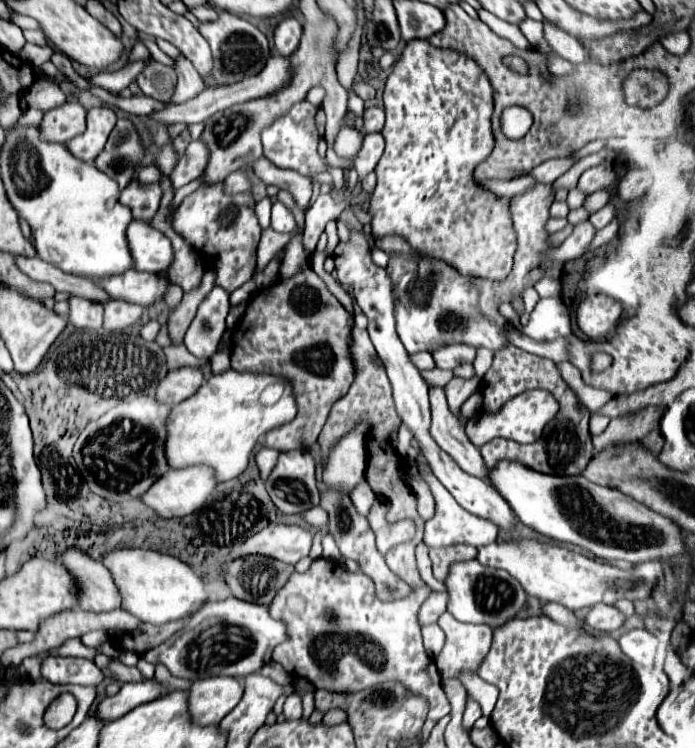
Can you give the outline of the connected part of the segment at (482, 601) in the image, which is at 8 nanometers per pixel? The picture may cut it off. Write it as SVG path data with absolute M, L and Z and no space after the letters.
M476 560L454 562L448 570L444 586L448 594L448 612L460 622L488 624L490 628L496 628L516 618L528 606L526 592L506 570L488 568Z

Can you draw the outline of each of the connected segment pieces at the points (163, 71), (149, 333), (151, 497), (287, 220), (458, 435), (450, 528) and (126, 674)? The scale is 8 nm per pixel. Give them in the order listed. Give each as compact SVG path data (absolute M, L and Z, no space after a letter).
M148 58L148 64L138 74L136 82L146 96L152 96L160 102L168 102L176 88L176 74L174 74L174 68L164 66L154 58Z
M148 320L146 324L140 326L140 332L138 332L138 334L140 334L144 340L154 340L158 328L160 328L160 324L158 324L156 320Z
M190 466L184 470L168 470L166 474L162 474L162 478L158 478L158 482L154 482L154 486L150 486L150 490L146 490L146 494L142 494L140 502L144 502L148 508L152 508L162 518L188 516L204 506L206 498L212 494L216 484L218 482L214 478L214 472L208 466Z
M282 202L272 205L270 226L276 232L290 232L292 228L296 228L294 216L290 214L290 210Z
M430 388L430 406L432 406L430 434L436 440L436 444L446 454L450 454L464 472L488 480L488 468L480 456L480 450L466 438L464 426L450 412L442 388Z
M418 464L420 474L424 476L426 484L432 490L432 496L436 500L436 514L434 518L430 518L426 522L426 532L424 532L424 542L428 546L444 546L444 544L470 544L470 546L486 546L490 542L496 540L498 536L498 526L494 522L488 522L486 518L478 518L474 514L470 514L468 510L464 510L452 496L450 492L438 482L438 478L432 474L432 470L426 464Z
M96 654L94 662L104 672L106 678L114 678L114 680L124 682L124 684L126 682L146 682L146 678L140 674L138 668L128 668L118 658L108 658L104 654Z

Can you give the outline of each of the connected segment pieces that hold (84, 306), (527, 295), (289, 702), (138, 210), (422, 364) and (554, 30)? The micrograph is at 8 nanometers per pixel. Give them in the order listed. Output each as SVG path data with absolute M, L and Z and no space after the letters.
M72 296L70 300L70 322L78 330L100 330L102 328L102 304L86 298Z
M528 287L523 293L524 314L520 317L520 324L526 326L529 320L530 313L540 299L538 293L533 287Z
M288 696L284 702L284 710L282 714L286 716L286 720L298 720L302 718L302 700L298 696Z
M136 178L120 194L120 202L132 210L134 220L144 220L144 222L148 222L156 214L160 198L162 190L158 184L140 184Z
M418 352L418 354L412 354L410 360L414 360L414 366L418 366L418 370L434 368L434 360L432 360L430 352Z
M544 20L544 38L558 56L562 56L570 62L578 64L578 62L588 62L590 60L586 48L582 44L578 44L578 40L574 40L562 28L550 24L548 20Z

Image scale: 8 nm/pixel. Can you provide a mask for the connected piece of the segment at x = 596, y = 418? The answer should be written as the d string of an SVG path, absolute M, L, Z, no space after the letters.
M594 414L590 418L590 434L602 434L609 424L609 419L600 414Z

